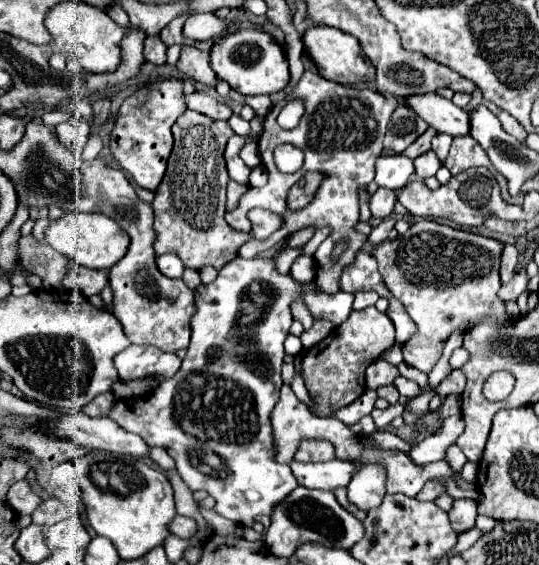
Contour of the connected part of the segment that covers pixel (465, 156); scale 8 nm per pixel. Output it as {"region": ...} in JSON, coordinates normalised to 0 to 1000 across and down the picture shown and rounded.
{"region":[[[859,241],[859,244],[844,244],[840,248],[833,276],[826,283],[826,294],[833,297],[837,308],[852,308],[852,304],[863,304],[863,301],[878,296],[902,296],[924,326],[929,326],[929,347],[937,347],[937,354],[944,361],[959,361],[959,354],[941,343],[941,322],[915,297],[907,280],[904,280],[904,273],[896,273],[896,262],[874,241]]]}

